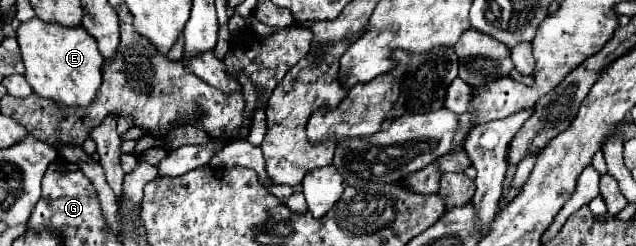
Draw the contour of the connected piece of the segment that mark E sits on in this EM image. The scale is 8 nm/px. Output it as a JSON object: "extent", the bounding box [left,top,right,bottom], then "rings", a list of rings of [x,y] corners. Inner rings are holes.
{"extent":[16,17,102,109],"rings":[[[38,17],[22,23],[16,33],[22,61],[26,65],[24,77],[36,95],[54,99],[60,109],[86,107],[94,101],[102,83],[102,57],[94,37],[90,37],[82,27],[62,27]]]}

